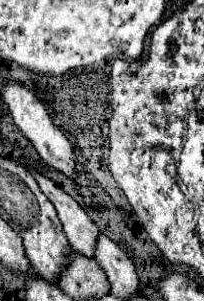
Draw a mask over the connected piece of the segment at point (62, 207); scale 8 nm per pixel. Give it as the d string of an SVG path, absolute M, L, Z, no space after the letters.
M27 167L29 173L35 177L39 189L47 195L47 199L55 205L59 221L63 223L63 231L69 239L69 245L81 255L85 257L93 257L93 249L95 249L95 239L99 235L97 225L87 217L85 209L69 195L65 193L55 181L51 181L49 177L43 177L37 169Z

